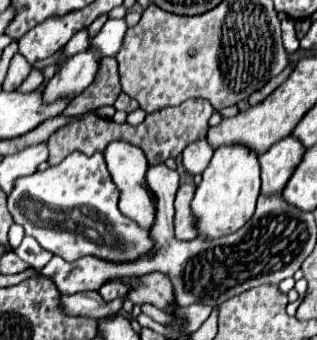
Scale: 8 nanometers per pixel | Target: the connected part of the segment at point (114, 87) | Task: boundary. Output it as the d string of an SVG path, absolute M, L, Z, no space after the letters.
M104 57L98 65L98 73L92 85L68 103L68 107L64 109L64 115L68 117L82 115L102 105L112 105L120 95L120 91L122 89L120 89L120 77L118 77L118 61L114 57Z

